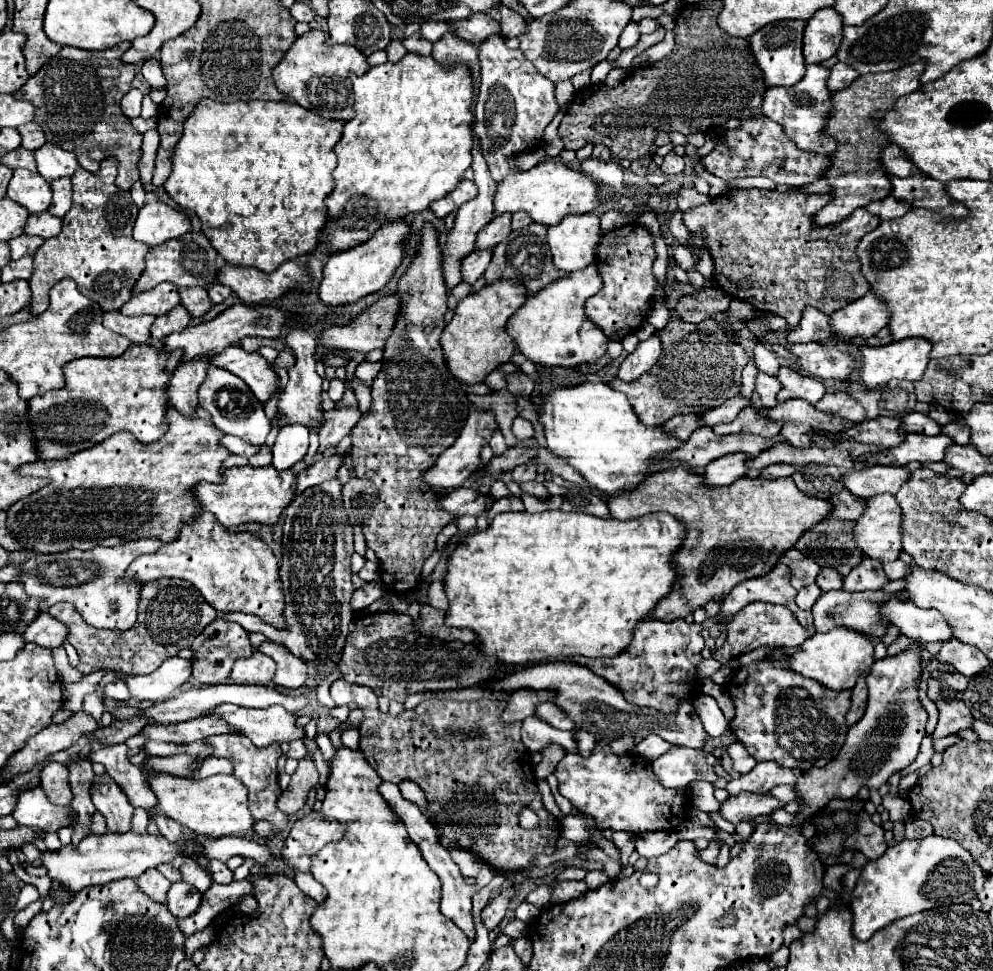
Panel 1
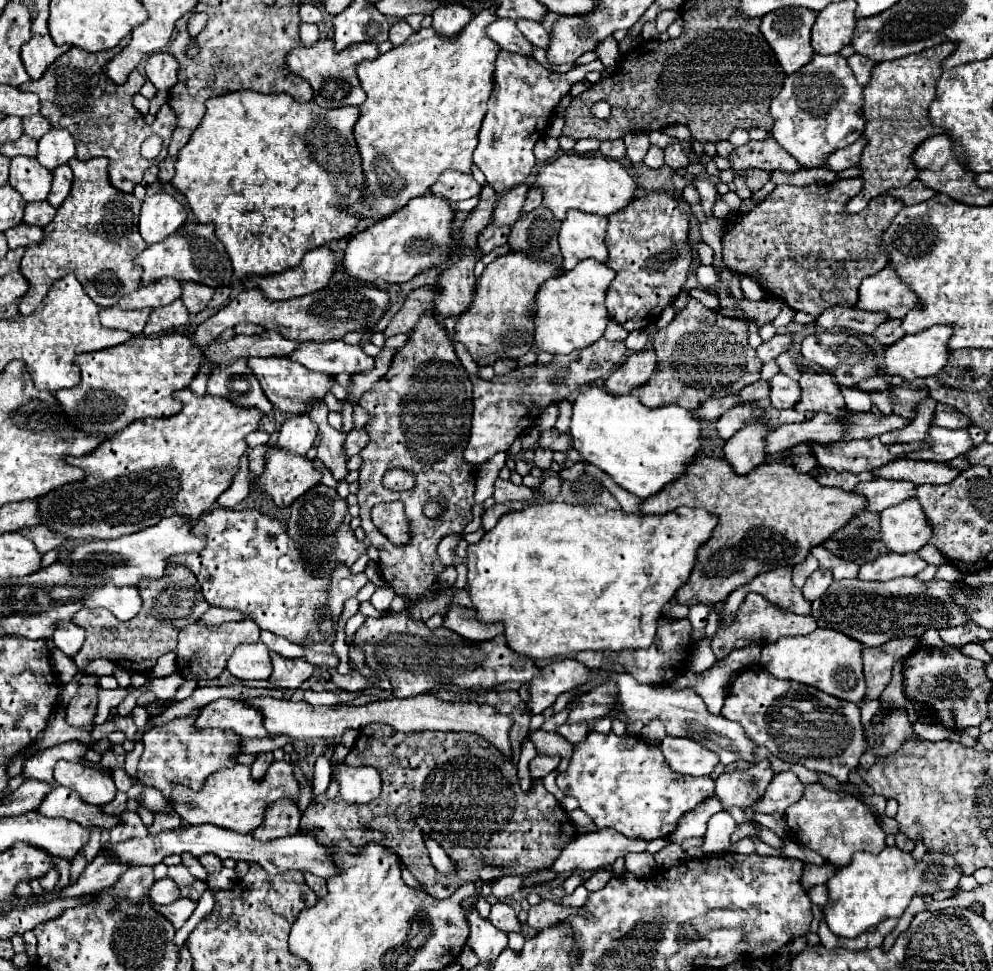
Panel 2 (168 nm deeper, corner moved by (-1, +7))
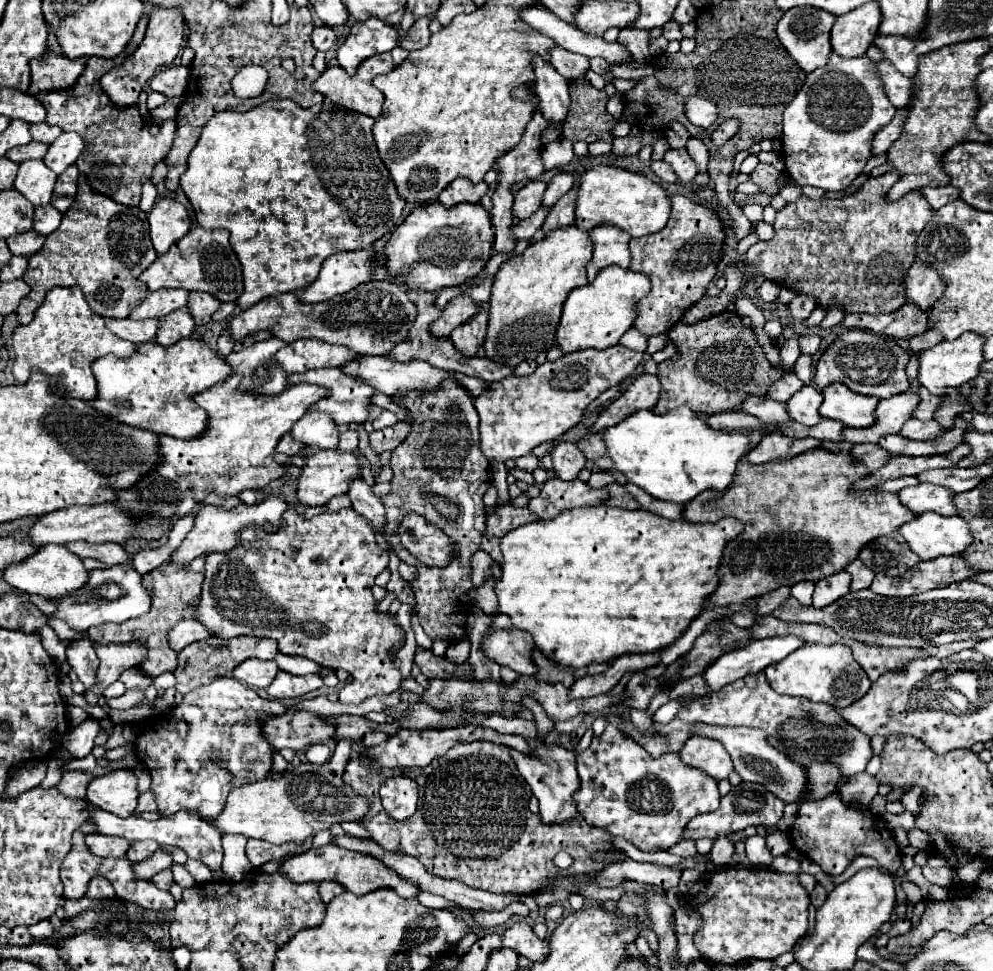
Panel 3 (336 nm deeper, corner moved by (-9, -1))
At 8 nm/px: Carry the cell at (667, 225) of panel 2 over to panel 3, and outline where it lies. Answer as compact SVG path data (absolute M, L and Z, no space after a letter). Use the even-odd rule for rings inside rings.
M674 195L670 197L672 211L664 229L654 235L644 235L630 239L630 269L644 273L652 289L650 293L636 303L634 329L644 335L660 335L682 321L688 307L692 307L706 293L708 283L716 275L716 265L720 261L720 247L724 241L722 223L714 209L708 209L702 203L694 203L688 197Z

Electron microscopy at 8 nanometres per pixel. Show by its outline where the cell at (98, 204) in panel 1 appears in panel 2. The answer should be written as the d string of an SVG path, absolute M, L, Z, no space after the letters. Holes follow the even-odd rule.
M74 157L68 165L72 167L72 173L74 173L70 195L58 207L54 223L48 223L48 227L42 229L44 231L42 243L32 243L30 247L26 247L26 253L20 261L20 273L24 275L24 279L30 285L18 305L22 315L30 315L42 303L46 291L50 289L50 283L64 277L66 273L74 273L78 277L86 295L90 299L94 299L94 303L98 307L118 305L120 297L124 297L126 293L132 293L140 285L142 269L138 265L134 265L134 257L146 249L146 243L138 233L138 215L140 215L142 201L130 193L122 193L122 191L116 191L114 187L110 187L108 159L96 157L90 161L80 161Z

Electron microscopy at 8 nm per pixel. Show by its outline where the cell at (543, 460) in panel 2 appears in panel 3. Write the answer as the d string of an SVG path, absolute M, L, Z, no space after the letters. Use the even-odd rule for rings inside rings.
M558 443L550 455L552 455L552 463L554 463L552 473L564 481L576 479L576 475L586 465L584 455L578 451L578 447L574 443Z

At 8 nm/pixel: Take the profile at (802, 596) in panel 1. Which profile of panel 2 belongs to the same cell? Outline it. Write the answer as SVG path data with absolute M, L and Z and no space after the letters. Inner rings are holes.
M816 569L816 571L808 577L806 585L802 587L802 593L804 593L804 597L806 597L808 601L816 601L816 599L830 587L832 581L834 581L834 579L832 579L830 571L826 571L826 569Z

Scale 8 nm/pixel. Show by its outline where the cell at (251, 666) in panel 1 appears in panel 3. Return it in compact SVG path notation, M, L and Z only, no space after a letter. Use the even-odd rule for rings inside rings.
M246 659L232 671L232 675L238 681L254 689L266 689L274 681L276 673L278 673L276 661L262 661L262 659Z

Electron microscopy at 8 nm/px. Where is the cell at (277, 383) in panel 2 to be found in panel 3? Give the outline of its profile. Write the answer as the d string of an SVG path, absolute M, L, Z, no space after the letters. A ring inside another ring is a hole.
M314 369L314 371L304 371L304 373L294 373L286 375L286 385L298 385L298 383L316 383L318 387L324 387L328 391L326 397L322 397L316 405L312 405L308 411L320 411L326 413L334 419L336 425L350 425L350 423L366 423L368 413L366 407L370 403L370 397L374 395L374 389L366 383L358 383L356 379L350 379L342 375L338 369Z

